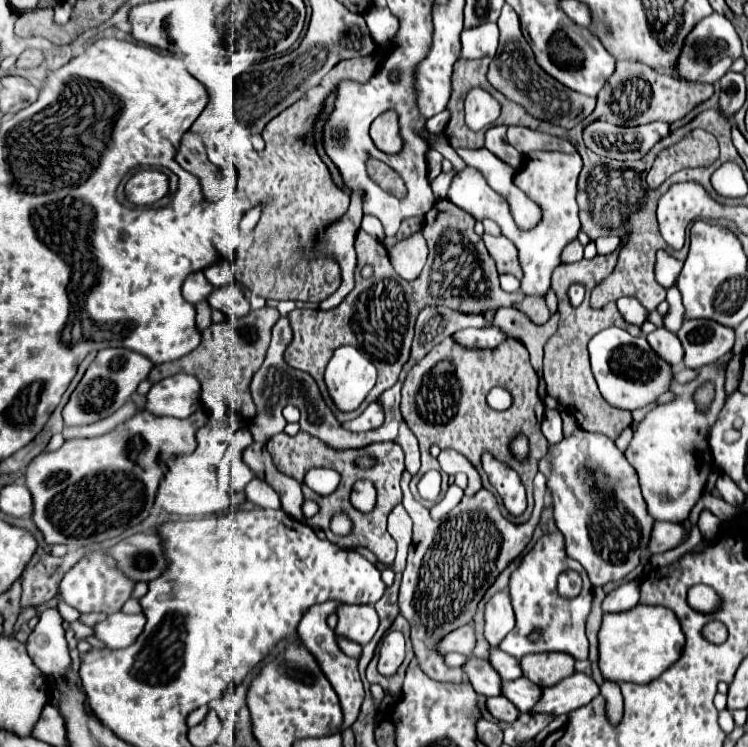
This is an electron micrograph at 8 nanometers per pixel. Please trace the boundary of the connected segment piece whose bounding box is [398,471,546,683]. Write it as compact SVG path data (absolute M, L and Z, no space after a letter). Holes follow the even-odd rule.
M404 471L401 477L402 504L414 521L414 541L408 555L408 565L402 573L398 605L402 615L412 627L412 647L420 669L438 681L460 683L462 671L452 669L444 663L444 655L438 653L438 643L442 637L454 629L470 623L476 615L476 607L484 593L492 587L496 577L522 553L530 543L532 533L540 521L544 507L546 478L538 472L534 478L534 505L532 515L526 523L508 523L496 507L496 497L488 489L480 489L472 497L462 497L458 507L450 513L450 537L446 537L446 523L432 521L428 509L416 501L410 493L412 475ZM458 539L458 541L454 541ZM470 557L470 561L468 561Z

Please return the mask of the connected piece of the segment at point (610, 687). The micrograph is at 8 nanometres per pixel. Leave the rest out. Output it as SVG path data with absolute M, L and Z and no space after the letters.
M604 681L600 691L606 697L608 717L612 719L612 723L618 723L620 721L620 685L616 685L614 681Z

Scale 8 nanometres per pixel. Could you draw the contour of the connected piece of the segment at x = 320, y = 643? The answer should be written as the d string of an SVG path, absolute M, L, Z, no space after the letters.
M326 601L326 603L320 603L320 605L312 607L304 615L304 621L300 621L298 633L300 633L302 643L306 645L306 649L310 649L310 653L316 657L320 669L324 671L326 679L330 681L332 689L336 691L336 695L340 699L340 707L342 707L342 713L344 713L344 727L350 727L358 717L358 711L360 711L360 705L362 705L362 699L364 699L364 689L362 689L362 681L360 681L360 675L358 675L358 661L348 657L338 647L338 641L336 641L334 633L326 625L326 617L330 613L334 613L334 609L338 609L338 605L340 605L338 601Z

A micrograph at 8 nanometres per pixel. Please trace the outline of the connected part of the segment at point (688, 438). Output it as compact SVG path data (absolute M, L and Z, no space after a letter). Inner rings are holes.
M716 365L700 369L700 375L686 383L672 383L676 399L668 405L656 405L642 423L634 425L634 439L626 449L626 459L640 475L642 495L646 499L648 511L656 521L674 521L682 523L688 519L690 509L698 503L704 493L706 477L712 469L712 455L708 449L710 425L716 421L724 405L724 371ZM704 383L714 383L714 401L700 411L694 401L694 391Z

